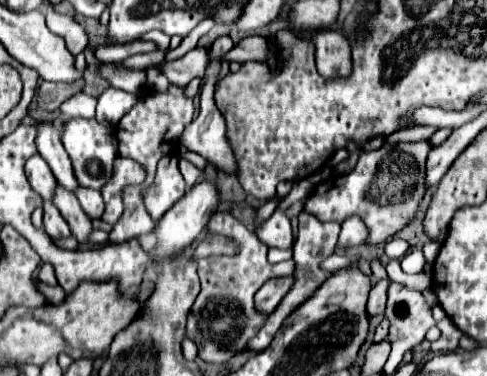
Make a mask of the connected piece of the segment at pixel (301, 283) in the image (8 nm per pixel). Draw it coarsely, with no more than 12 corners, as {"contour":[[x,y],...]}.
{"contour":[[298,214],[296,286],[270,314],[248,350],[270,346],[284,320],[332,276],[340,224]]}

